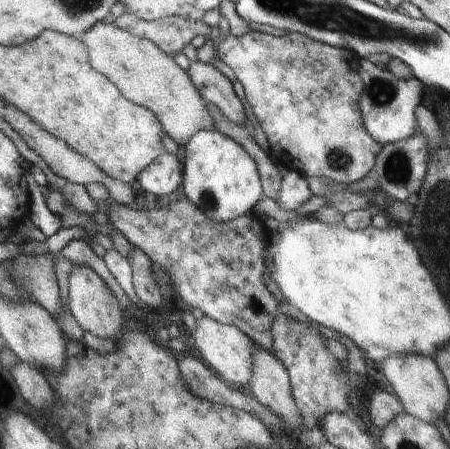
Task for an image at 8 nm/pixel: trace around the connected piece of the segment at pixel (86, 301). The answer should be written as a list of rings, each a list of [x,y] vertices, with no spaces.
[[[78,265],[76,269],[71,271],[68,282],[68,293],[70,295],[66,302],[72,316],[76,318],[82,330],[88,331],[96,337],[114,337],[117,342],[120,341],[122,325],[124,325],[122,322],[126,313],[122,310],[122,305],[116,299],[116,293],[112,293],[108,283],[94,269],[82,267],[82,265]]]

